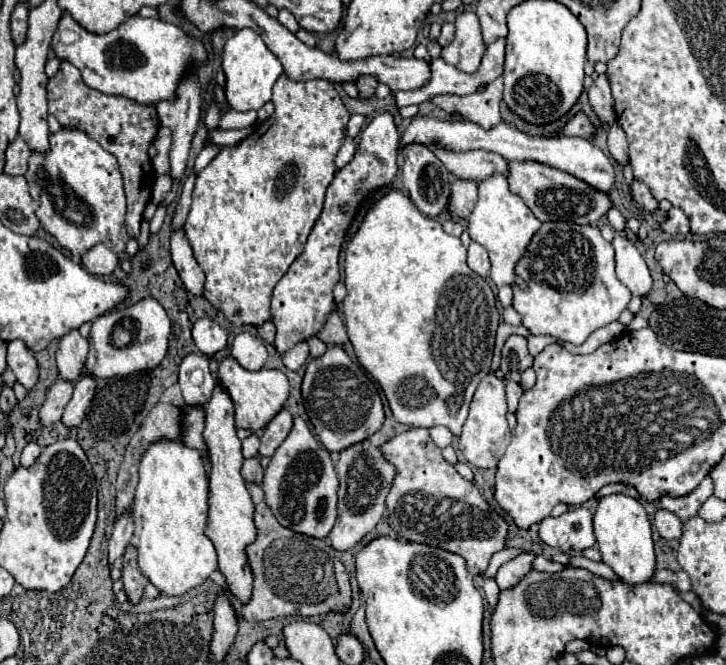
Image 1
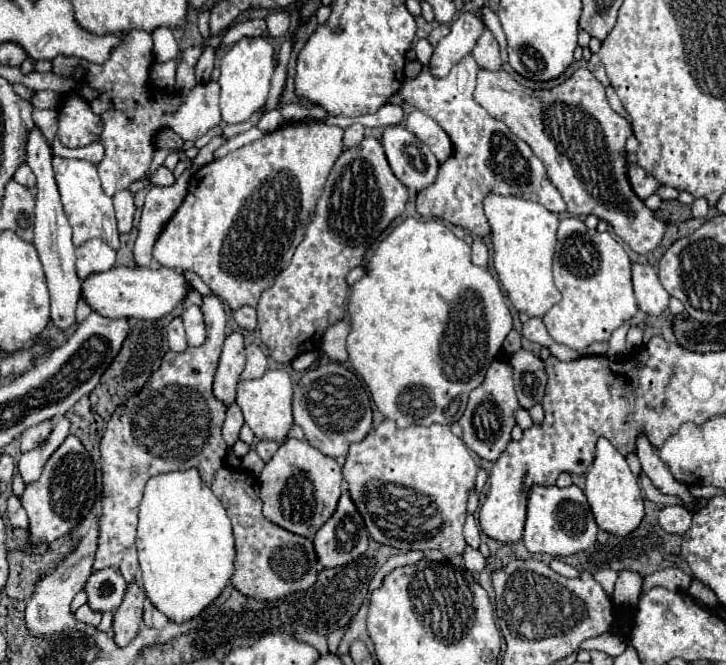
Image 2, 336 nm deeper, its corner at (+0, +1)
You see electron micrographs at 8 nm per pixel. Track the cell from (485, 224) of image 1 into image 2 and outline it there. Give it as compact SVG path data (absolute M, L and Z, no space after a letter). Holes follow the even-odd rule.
M488 194L484 198L484 212L492 226L494 266L512 306L518 312L542 318L562 298L552 280L558 216L538 202L516 196L504 198L498 194Z

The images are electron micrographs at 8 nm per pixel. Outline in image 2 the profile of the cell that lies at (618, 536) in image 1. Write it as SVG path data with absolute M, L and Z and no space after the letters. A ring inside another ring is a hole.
M598 438L596 442L596 456L592 468L586 474L584 494L588 498L596 524L602 530L608 530L610 534L616 536L630 534L644 516L644 500L642 500L642 490L638 486L638 478L630 472L626 458L606 438Z

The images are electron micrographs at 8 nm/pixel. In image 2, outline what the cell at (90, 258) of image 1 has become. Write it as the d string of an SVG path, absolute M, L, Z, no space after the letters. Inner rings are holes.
M88 240L76 248L76 272L82 282L92 274L110 270L114 262L116 252L104 240Z

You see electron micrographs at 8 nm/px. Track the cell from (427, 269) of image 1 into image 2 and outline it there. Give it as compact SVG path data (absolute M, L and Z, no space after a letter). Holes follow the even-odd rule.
M406 218L404 222L400 222L390 234L388 238L376 248L374 256L370 258L368 266L366 266L366 274L364 278L360 278L350 292L350 302L348 302L348 312L350 312L350 324L352 330L348 334L348 354L352 360L354 370L364 378L372 400L376 404L376 408L390 420L396 422L398 428L406 428L410 424L422 424L422 426L430 426L430 424L454 424L460 420L460 416L464 414L466 402L468 402L468 394L470 390L474 390L476 386L480 386L480 382L484 380L486 368L490 366L492 358L498 356L504 338L508 336L508 332L512 330L512 316L510 310L504 302L504 294L500 290L500 284L496 282L496 278L480 266L474 266L470 262L470 246L456 238L452 234L452 230L440 222L440 220L418 220L418 218Z

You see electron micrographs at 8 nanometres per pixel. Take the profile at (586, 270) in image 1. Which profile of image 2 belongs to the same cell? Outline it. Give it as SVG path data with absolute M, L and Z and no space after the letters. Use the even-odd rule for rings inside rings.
M564 218L558 228L558 246L556 246L556 258L554 258L554 282L556 288L562 292L562 300L548 310L548 314L542 318L550 336L572 350L584 350L594 342L604 342L612 336L616 328L620 328L624 322L628 322L636 312L636 298L632 290L632 260L628 252L622 248L622 244L610 234L610 232L598 232L588 230L582 220L578 218Z

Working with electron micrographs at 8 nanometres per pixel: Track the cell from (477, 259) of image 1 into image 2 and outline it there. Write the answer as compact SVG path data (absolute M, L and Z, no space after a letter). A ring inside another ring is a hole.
M478 238L472 244L472 262L476 266L486 266L488 264L488 246Z

